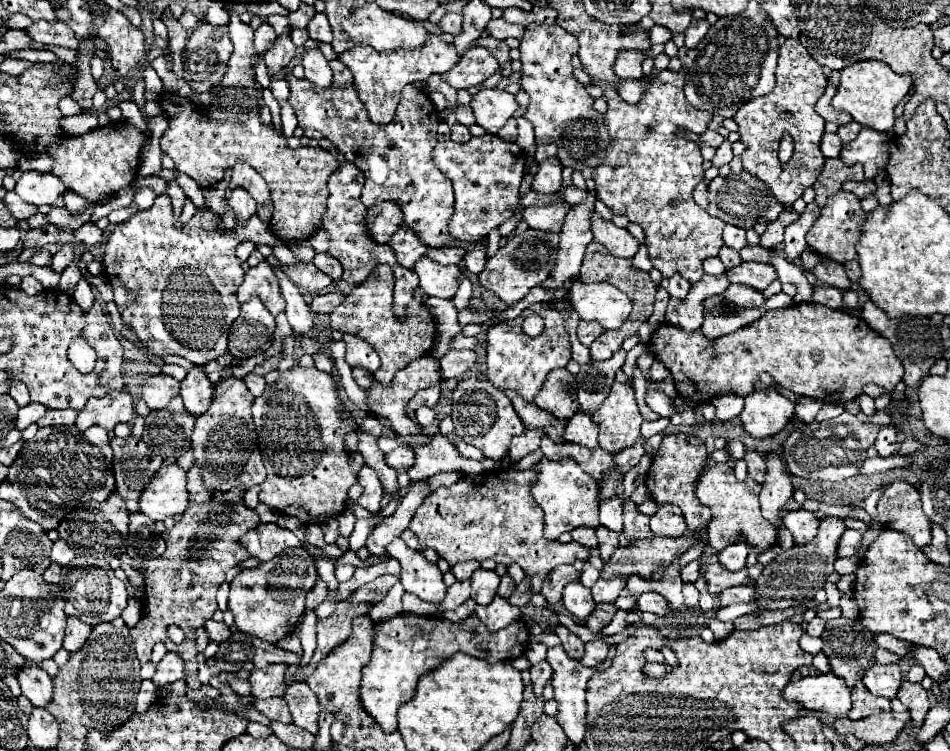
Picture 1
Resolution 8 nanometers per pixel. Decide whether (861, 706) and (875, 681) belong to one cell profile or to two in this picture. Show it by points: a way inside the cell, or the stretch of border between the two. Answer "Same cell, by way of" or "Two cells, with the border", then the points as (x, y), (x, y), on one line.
Two cells, with the border (861, 681), (866, 686), (866, 689), (868, 689), (868, 691), (872, 693), (872, 695), (877, 695), (891, 700)

